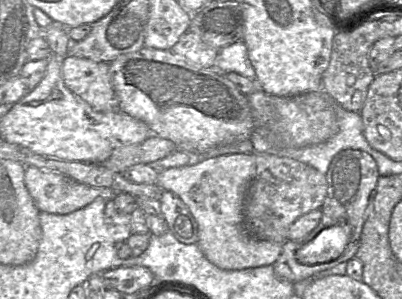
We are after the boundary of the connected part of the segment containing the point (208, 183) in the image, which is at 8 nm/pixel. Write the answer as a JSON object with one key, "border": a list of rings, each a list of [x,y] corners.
{"border":[[[255,152],[236,153],[236,154],[216,156],[216,157],[208,158],[196,164],[185,165],[185,166],[180,166],[180,167],[172,167],[172,168],[160,170],[158,173],[156,182],[155,182],[155,184],[158,185],[161,189],[171,191],[174,194],[176,194],[188,206],[193,217],[195,218],[198,224],[199,239],[198,239],[197,245],[199,246],[199,248],[201,249],[205,257],[212,264],[214,264],[215,266],[223,270],[241,270],[241,269],[247,269],[247,268],[255,268],[255,267],[273,265],[279,258],[281,251],[282,251],[283,243],[277,243],[277,242],[272,242],[268,240],[257,239],[249,235],[244,227],[245,200],[246,200],[246,195],[247,195],[247,190],[249,188],[249,185],[252,182],[253,178],[255,177],[256,157],[257,157],[257,153]]]}

